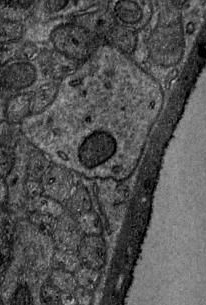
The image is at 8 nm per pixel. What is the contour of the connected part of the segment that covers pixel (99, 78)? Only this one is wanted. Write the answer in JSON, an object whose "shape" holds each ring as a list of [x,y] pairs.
{"shape":[[[103,42],[86,60],[80,61],[79,67],[72,73],[62,77],[57,82],[57,93],[53,101],[39,113],[30,112],[19,123],[19,130],[23,137],[31,143],[36,150],[43,153],[52,163],[63,167],[69,171],[74,171],[87,178],[112,178],[122,181],[129,177],[141,157],[142,150],[149,132],[149,129],[157,118],[163,106],[163,92],[160,85],[143,71],[132,59],[131,56],[122,52],[120,49]]]}

